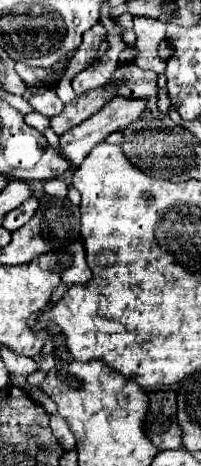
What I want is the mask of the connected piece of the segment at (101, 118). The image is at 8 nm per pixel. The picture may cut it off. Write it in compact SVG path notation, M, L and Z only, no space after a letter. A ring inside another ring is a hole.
M115 97L101 111L97 111L77 127L69 129L59 139L61 153L77 167L87 157L91 147L101 143L109 133L119 131L121 127L135 121L143 109L145 109L145 101Z

